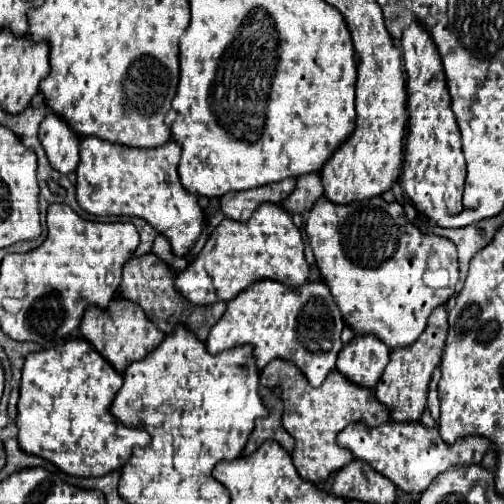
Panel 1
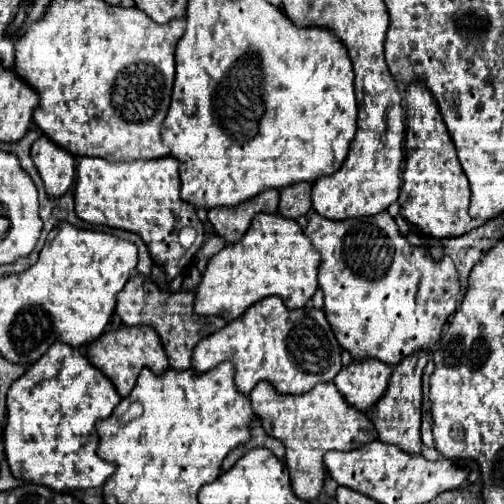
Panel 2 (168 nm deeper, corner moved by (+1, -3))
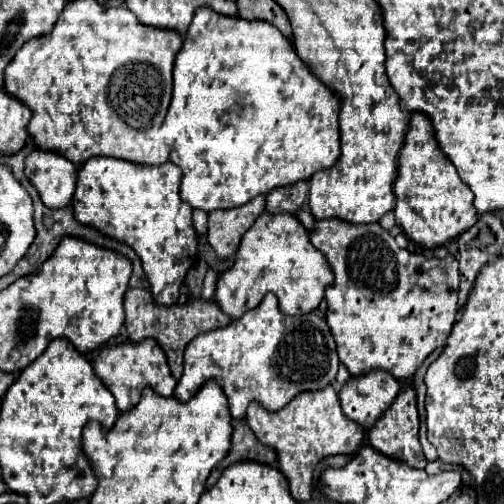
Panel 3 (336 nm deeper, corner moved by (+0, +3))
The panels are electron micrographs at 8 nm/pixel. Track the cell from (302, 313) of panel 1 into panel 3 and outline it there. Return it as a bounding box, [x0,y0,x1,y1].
[172,294,340,420]

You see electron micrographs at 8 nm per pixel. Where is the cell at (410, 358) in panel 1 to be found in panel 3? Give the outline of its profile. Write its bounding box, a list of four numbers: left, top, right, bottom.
[368,384,426,468]

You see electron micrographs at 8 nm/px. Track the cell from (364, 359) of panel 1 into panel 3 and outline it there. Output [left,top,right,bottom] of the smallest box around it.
[338,370,402,430]

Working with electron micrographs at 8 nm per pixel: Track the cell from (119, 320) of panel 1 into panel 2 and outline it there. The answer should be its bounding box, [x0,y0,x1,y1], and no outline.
[87,326,169,398]

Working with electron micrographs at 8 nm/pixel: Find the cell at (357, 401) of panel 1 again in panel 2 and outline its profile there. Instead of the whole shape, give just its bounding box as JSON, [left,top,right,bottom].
[249,382,377,500]

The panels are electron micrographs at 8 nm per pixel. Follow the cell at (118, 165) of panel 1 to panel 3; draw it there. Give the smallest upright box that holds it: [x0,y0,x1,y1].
[72,158,198,306]

